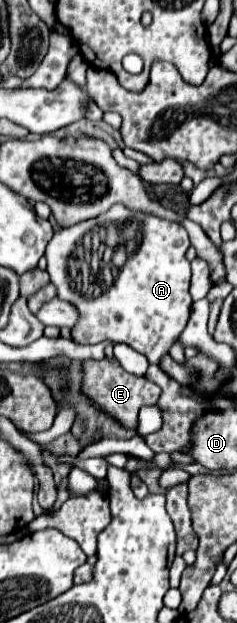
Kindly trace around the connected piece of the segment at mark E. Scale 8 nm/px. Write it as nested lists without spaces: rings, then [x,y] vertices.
[[[103,359],[103,361],[85,361],[83,363],[83,391],[87,397],[91,397],[95,403],[99,403],[99,407],[103,411],[107,411],[109,415],[113,415],[115,419],[119,419],[127,429],[135,429],[137,427],[137,413],[143,405],[155,405],[159,399],[161,389],[147,381],[145,377],[137,377],[131,375],[127,371],[123,371],[123,367],[119,365],[117,359]]]

